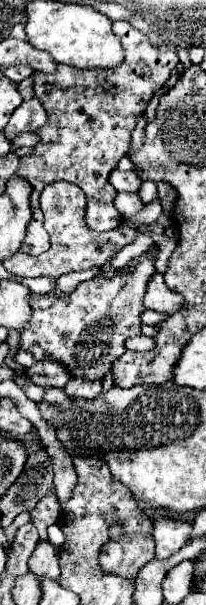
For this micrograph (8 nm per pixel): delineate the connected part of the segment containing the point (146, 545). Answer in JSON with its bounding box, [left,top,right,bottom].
[101,534,153,578]

